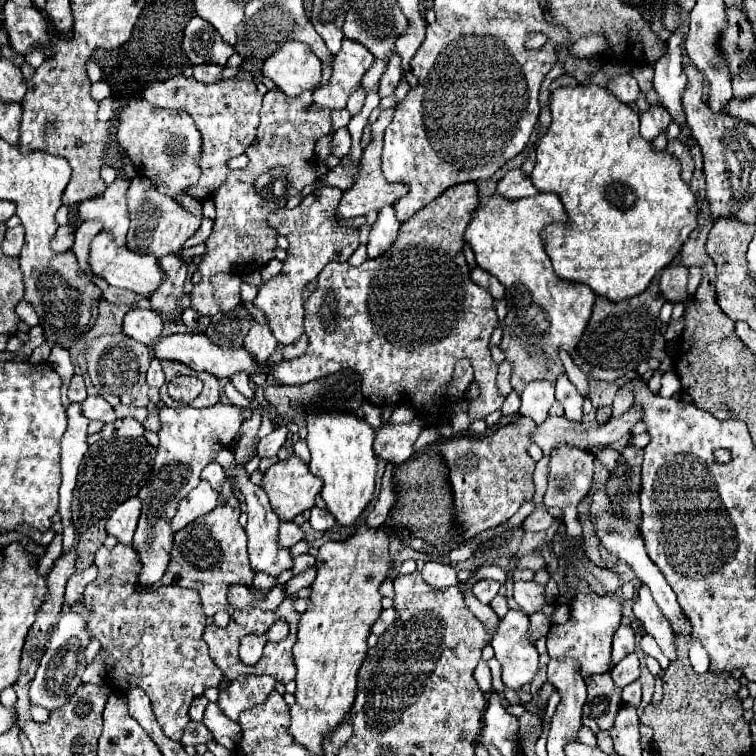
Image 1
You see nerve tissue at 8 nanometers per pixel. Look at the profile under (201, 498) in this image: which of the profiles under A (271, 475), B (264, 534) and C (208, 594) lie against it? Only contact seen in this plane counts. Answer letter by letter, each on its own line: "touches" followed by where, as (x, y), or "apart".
A: apart
B: apart
C: touches (201, 516)

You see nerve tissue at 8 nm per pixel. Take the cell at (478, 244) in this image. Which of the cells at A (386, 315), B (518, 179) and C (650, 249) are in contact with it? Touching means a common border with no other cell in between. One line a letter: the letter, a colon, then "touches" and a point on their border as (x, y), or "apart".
A: touches (469, 222)
B: touches (517, 198)
C: touches (547, 252)

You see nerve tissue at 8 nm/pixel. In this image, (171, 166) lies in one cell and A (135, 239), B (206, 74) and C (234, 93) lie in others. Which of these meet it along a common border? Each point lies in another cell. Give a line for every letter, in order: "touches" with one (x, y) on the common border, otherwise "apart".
A: touches (156, 187)
B: apart
C: touches (195, 127)

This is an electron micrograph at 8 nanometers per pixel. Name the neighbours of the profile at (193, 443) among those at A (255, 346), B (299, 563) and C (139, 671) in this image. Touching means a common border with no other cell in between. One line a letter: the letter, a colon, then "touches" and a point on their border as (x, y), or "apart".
A: apart
B: apart
C: touches (139, 561)

